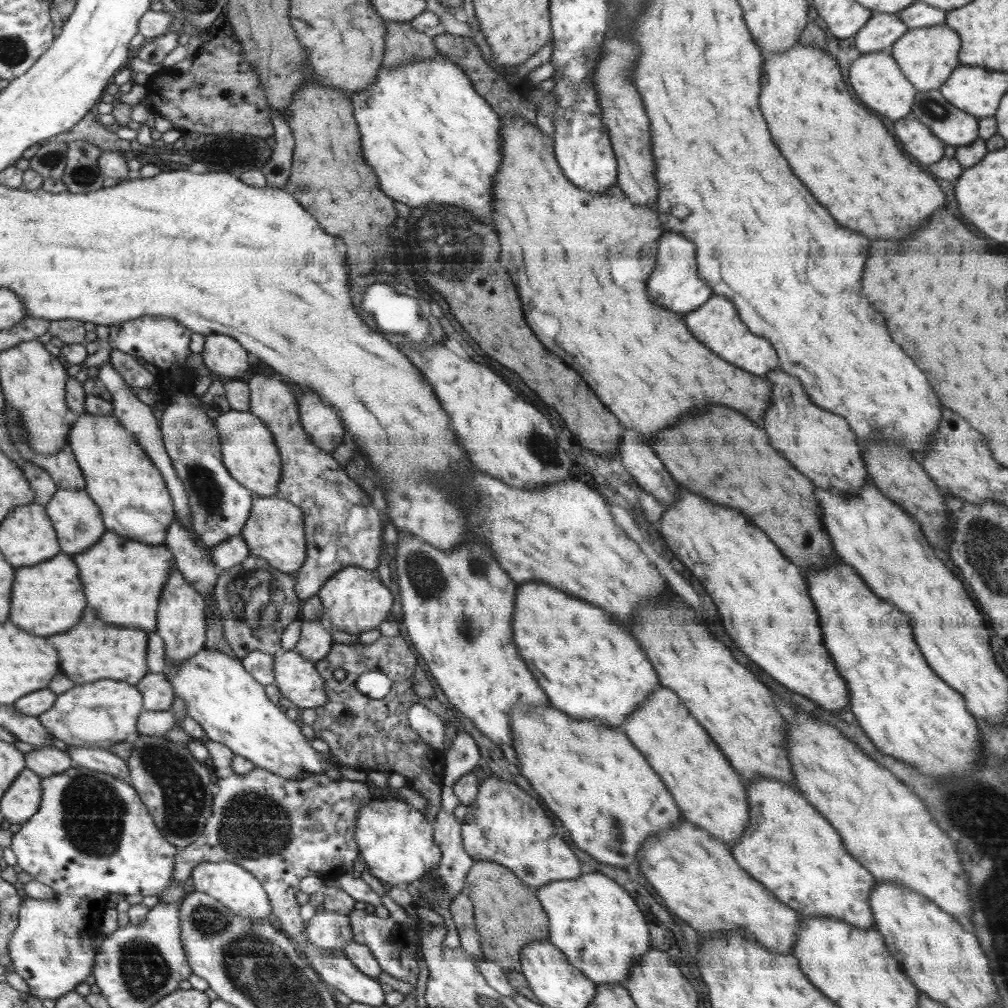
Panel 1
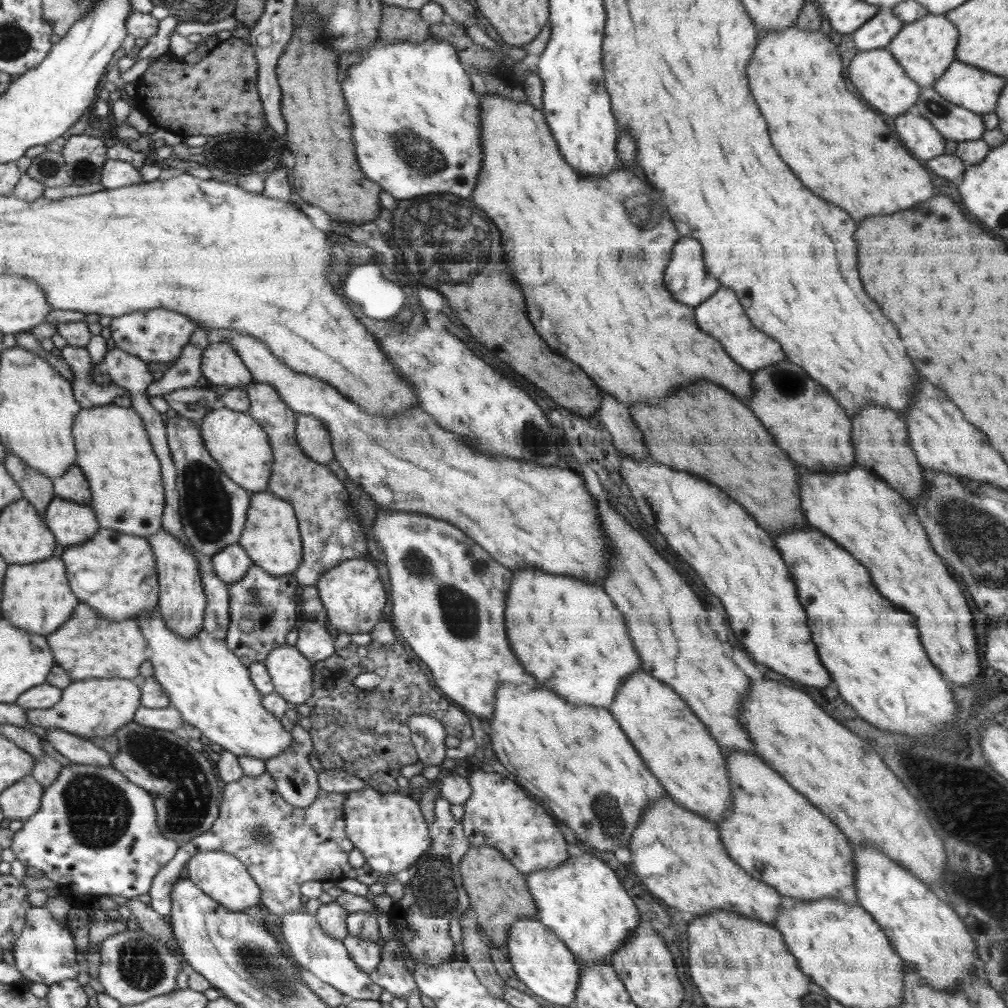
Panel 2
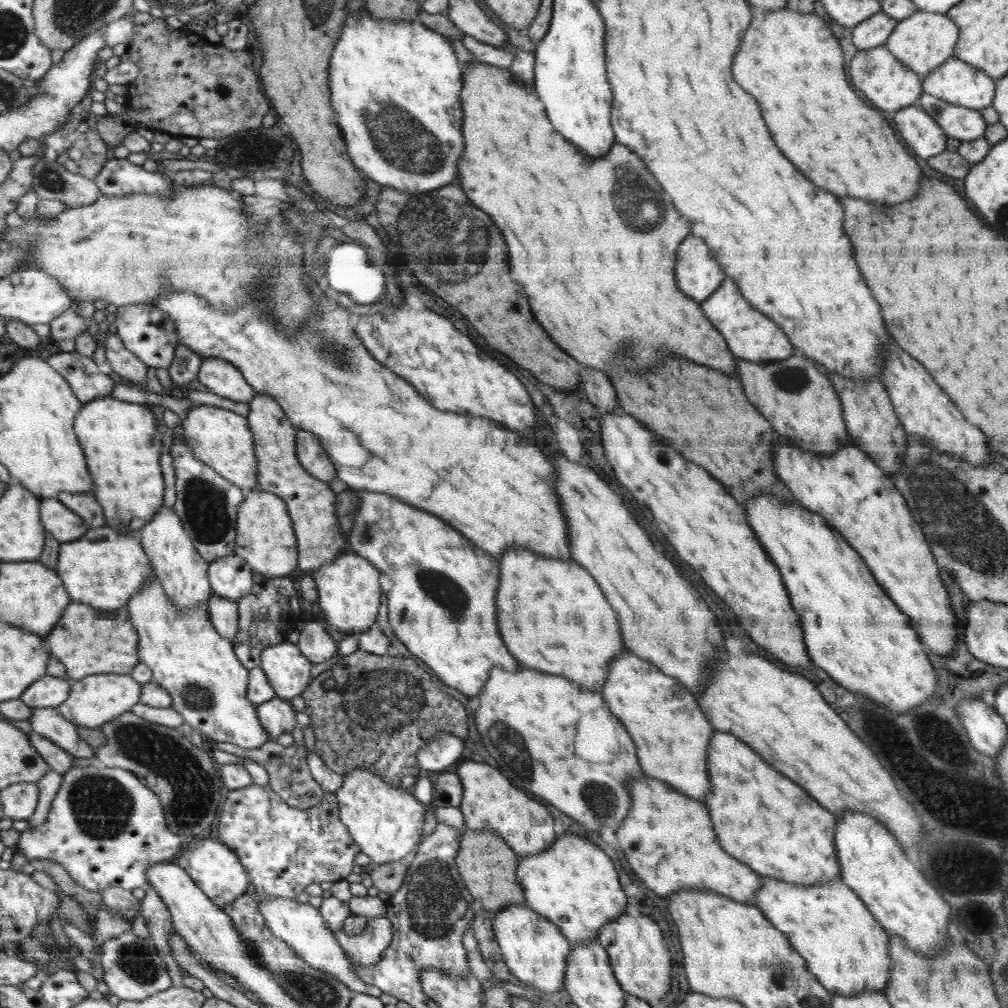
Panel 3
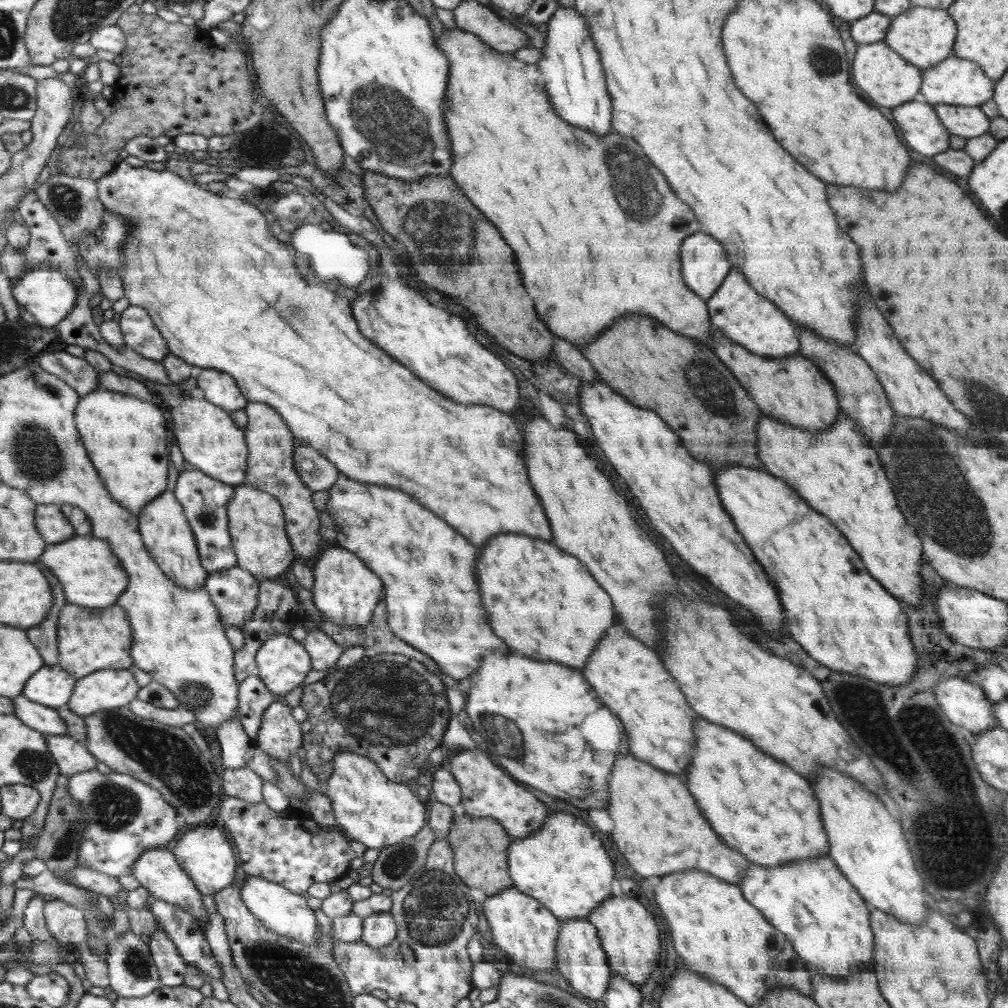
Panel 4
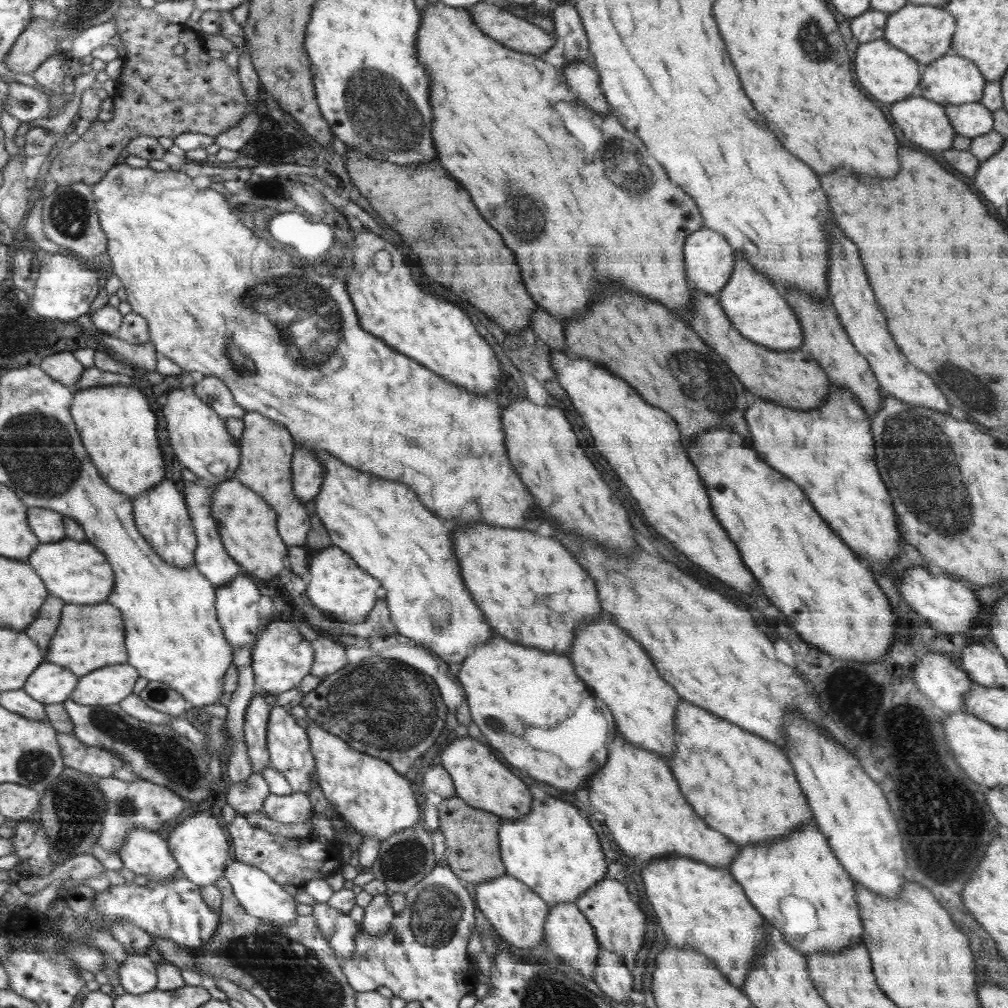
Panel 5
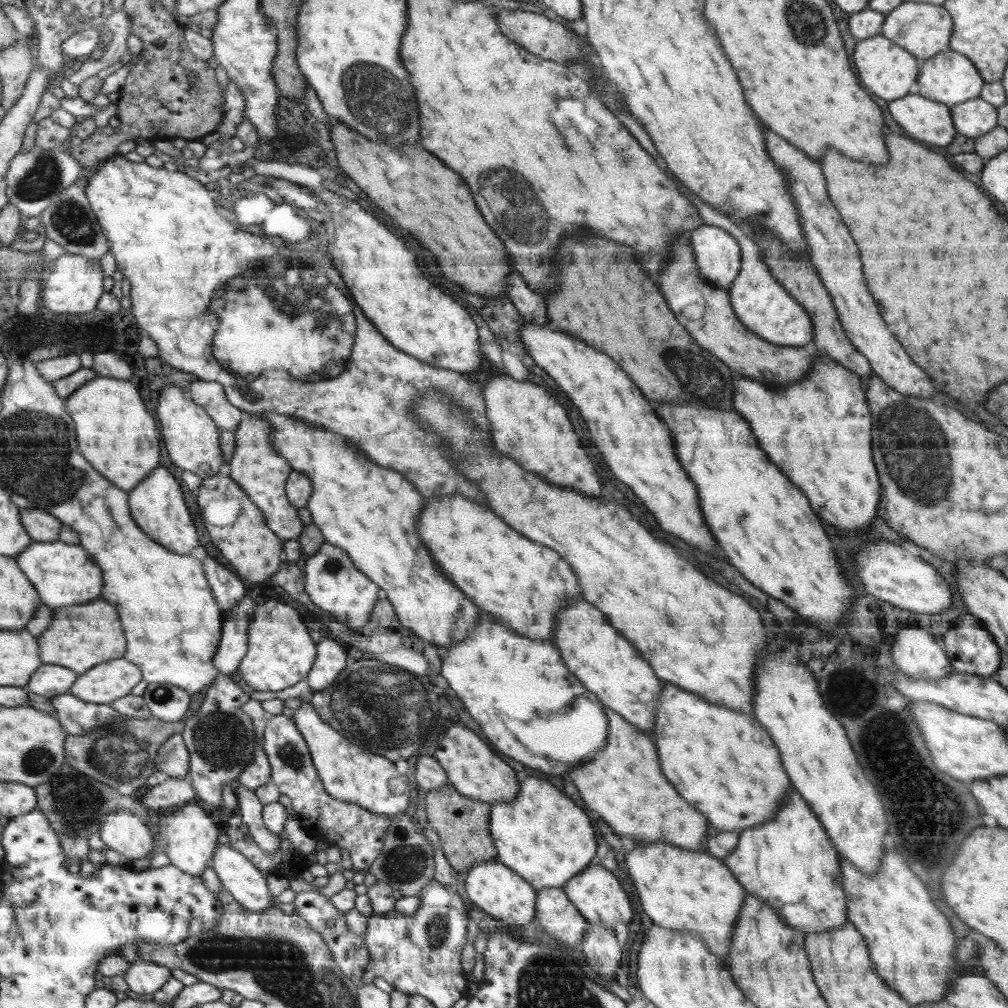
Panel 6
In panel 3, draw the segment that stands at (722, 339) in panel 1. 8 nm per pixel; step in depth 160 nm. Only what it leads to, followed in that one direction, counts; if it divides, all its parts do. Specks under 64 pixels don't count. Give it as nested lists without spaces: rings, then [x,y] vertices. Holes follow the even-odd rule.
[[[727,277],[723,282],[723,285],[721,285],[715,293],[701,305],[703,311],[707,314],[707,318],[711,320],[715,329],[726,339],[727,347],[730,348],[730,352],[738,360],[744,358],[750,362],[766,363],[767,361],[783,361],[796,354],[795,346],[793,346],[792,342],[784,336],[784,332],[772,322],[772,319],[768,320],[763,312],[752,307],[752,305],[746,301],[746,298],[740,293],[740,288],[736,285],[735,279]]]

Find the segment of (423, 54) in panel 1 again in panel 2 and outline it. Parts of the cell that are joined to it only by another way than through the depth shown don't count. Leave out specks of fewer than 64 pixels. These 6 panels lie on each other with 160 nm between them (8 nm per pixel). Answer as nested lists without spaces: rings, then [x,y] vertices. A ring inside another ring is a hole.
[[[383,4],[379,35],[384,42],[395,42],[395,40],[424,42],[430,37],[430,27],[424,22],[419,10]]]

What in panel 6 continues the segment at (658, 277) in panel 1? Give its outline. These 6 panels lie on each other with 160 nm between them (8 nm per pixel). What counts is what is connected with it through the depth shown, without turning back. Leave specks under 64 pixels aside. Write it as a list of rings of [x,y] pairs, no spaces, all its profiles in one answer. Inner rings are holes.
[[[703,224],[689,234],[702,277],[714,287],[728,289],[742,270],[739,242],[719,226]]]

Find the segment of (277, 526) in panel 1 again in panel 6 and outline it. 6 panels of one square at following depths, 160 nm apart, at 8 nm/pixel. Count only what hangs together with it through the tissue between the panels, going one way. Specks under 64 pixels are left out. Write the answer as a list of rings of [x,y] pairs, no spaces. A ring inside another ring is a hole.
[[[219,472],[203,479],[196,493],[198,506],[207,522],[206,530],[211,541],[219,548],[221,557],[242,578],[248,582],[264,582],[272,574],[279,572],[282,540],[267,525],[262,508],[256,506],[247,491],[243,489],[228,473]]]

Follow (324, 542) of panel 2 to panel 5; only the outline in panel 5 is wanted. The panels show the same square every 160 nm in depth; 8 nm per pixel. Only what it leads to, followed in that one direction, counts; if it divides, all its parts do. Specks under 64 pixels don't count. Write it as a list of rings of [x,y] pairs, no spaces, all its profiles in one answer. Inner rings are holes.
[[[248,411],[243,417],[244,432],[238,443],[242,457],[235,479],[256,491],[278,515],[278,529],[284,542],[304,544],[310,530],[310,516],[302,501],[294,494],[291,460],[296,449],[293,435],[280,422],[274,422],[263,414]]]

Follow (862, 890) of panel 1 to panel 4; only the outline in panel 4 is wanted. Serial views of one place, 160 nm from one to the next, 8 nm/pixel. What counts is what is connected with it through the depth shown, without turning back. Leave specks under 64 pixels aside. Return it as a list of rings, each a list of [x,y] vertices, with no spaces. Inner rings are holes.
[[[702,716],[695,720],[696,752],[698,756],[692,760],[688,768],[688,790],[696,794],[696,802],[700,802],[700,810],[708,814],[708,822],[712,822],[715,832],[722,836],[730,847],[740,851],[750,862],[758,866],[780,866],[794,861],[806,860],[816,856],[830,855],[830,840],[827,839],[826,827],[823,823],[822,807],[818,804],[814,790],[808,784],[808,806],[804,798],[790,798],[792,788],[804,792],[806,796],[806,780],[790,770],[786,764],[778,762],[774,755],[764,754],[755,743],[744,735],[733,731],[730,727],[719,723],[708,722]]]

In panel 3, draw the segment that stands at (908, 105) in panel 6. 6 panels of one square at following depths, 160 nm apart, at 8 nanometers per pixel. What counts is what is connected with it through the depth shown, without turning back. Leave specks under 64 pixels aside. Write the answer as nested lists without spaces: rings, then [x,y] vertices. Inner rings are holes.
[[[918,106],[896,112],[896,130],[912,152],[920,158],[932,158],[946,148],[947,134]]]

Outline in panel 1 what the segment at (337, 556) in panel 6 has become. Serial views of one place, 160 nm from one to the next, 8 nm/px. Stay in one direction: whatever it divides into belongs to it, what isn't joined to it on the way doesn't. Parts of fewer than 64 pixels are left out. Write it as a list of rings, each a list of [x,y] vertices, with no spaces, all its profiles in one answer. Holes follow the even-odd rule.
[[[356,566],[339,570],[317,595],[323,604],[323,612],[330,615],[331,622],[338,630],[357,635],[382,625],[394,602],[390,589],[374,576],[374,572]]]

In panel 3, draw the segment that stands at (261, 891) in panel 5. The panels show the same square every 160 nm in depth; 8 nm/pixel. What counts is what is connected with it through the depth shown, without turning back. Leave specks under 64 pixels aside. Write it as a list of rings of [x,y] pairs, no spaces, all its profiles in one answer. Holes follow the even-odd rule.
[[[275,897],[273,900],[259,902],[259,912],[263,915],[263,919],[267,921],[267,926],[288,946],[295,949],[295,953],[304,959],[310,966],[314,966],[316,970],[323,970],[328,974],[334,974],[340,982],[346,983],[354,995],[367,994],[376,998],[382,994],[377,986],[365,983],[363,979],[358,978],[353,968],[350,968],[350,962],[344,954],[344,949],[338,946],[334,934],[330,932],[330,928],[326,928],[327,921],[318,914],[316,908],[312,908],[310,904],[300,904],[300,900],[288,900],[288,898]]]

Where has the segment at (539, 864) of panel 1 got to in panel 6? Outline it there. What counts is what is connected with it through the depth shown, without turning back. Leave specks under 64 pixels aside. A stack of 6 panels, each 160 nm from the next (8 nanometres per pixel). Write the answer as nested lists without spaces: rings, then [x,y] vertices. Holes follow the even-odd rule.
[[[454,726],[442,736],[439,747],[433,755],[443,770],[447,772],[447,781],[455,787],[455,790],[468,798],[480,800],[486,803],[512,803],[518,795],[518,778],[514,770],[502,762],[472,730]]]

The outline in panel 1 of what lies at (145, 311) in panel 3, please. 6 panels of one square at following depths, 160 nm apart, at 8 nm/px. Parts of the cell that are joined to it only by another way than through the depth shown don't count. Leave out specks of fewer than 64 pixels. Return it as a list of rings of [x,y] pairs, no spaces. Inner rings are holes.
[[[141,317],[124,323],[116,323],[109,326],[109,346],[112,349],[124,352],[134,358],[140,357],[153,364],[160,371],[161,376],[157,380],[168,381],[164,385],[165,394],[161,396],[164,406],[161,426],[161,437],[166,450],[171,452],[171,461],[177,475],[181,478],[189,498],[189,509],[192,517],[194,534],[198,540],[214,548],[221,542],[240,535],[251,516],[254,508],[254,493],[248,490],[243,483],[232,478],[230,471],[223,462],[222,446],[219,439],[219,430],[215,428],[214,419],[208,418],[202,410],[199,398],[192,392],[192,384],[197,374],[194,370],[186,368],[186,360],[190,356],[190,329],[177,320],[167,317]]]

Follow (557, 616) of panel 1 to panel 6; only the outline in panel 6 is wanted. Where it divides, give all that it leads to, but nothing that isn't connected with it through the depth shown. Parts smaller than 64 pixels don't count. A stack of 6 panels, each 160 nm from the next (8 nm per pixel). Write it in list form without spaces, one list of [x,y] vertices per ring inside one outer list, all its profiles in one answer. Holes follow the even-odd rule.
[[[460,494],[428,502],[420,516],[420,538],[432,550],[436,562],[442,564],[444,574],[476,606],[504,616],[502,622],[529,638],[553,640],[556,612],[582,596],[576,574],[558,552],[520,536],[486,506],[474,504]]]

